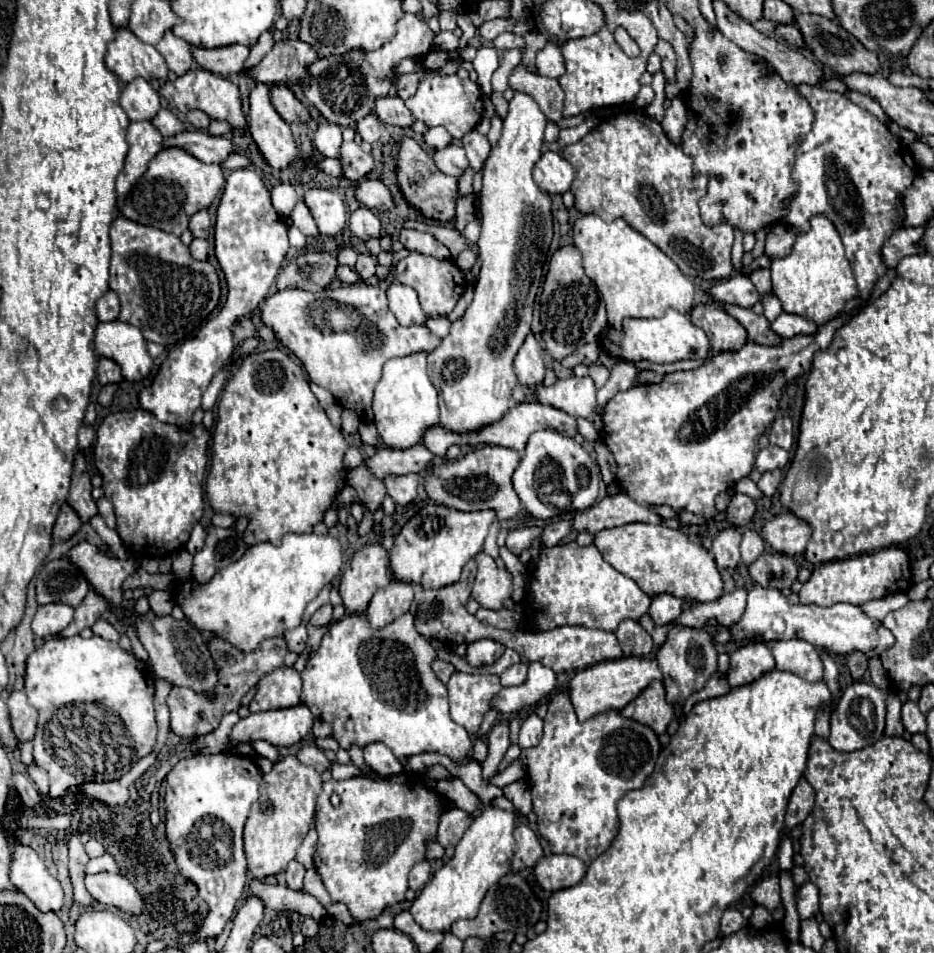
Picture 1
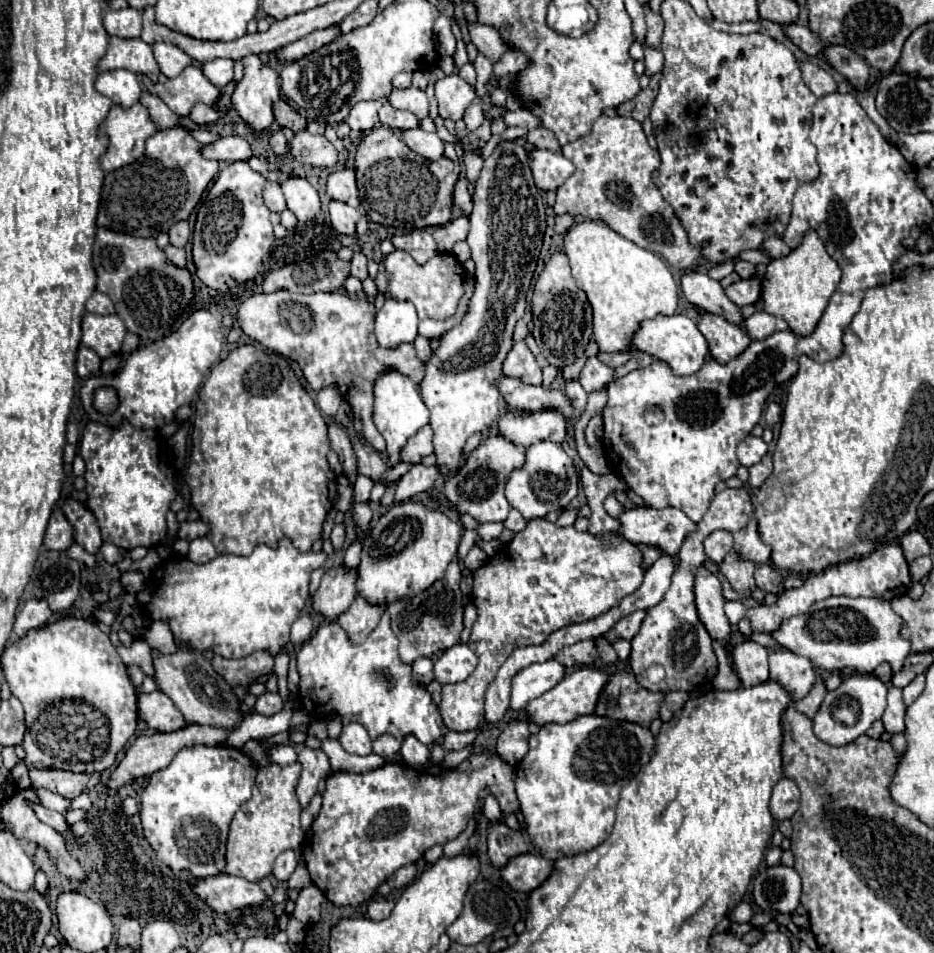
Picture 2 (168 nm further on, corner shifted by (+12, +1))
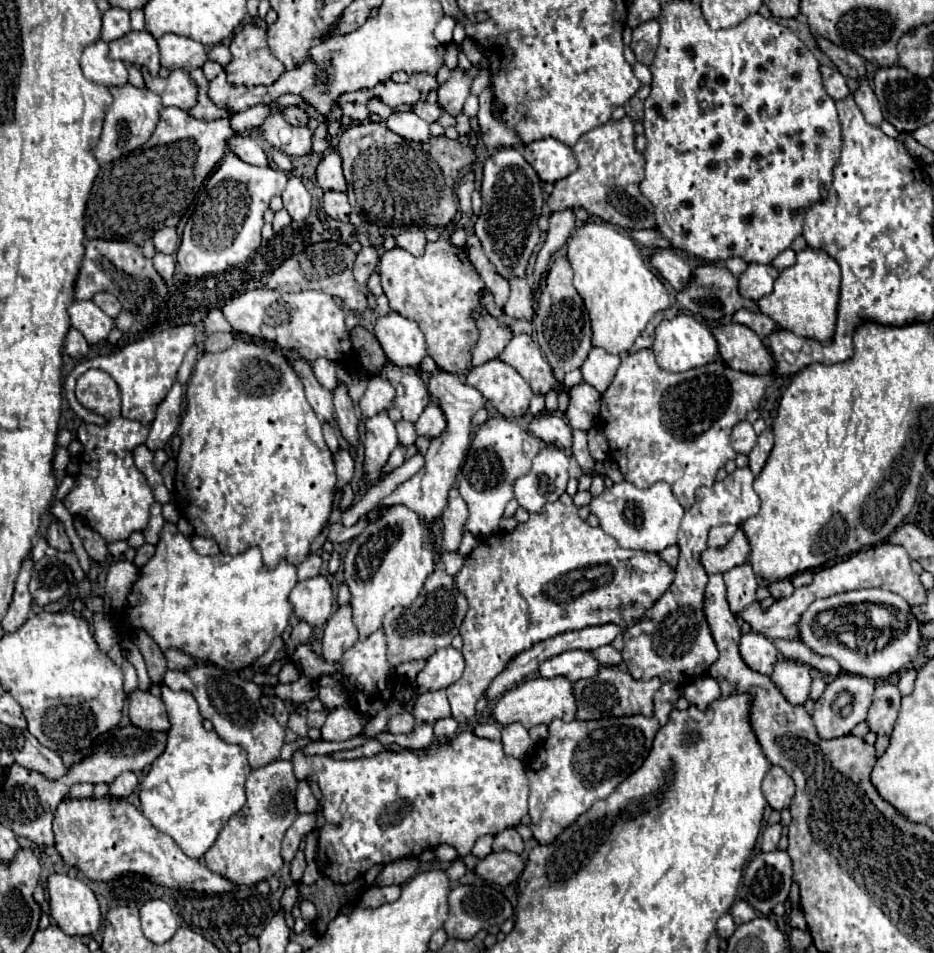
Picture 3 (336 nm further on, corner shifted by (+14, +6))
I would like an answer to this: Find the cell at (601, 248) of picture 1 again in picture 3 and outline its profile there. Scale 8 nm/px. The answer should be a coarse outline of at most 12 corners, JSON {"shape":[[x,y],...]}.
{"shape":[[626,231],[568,241],[592,345],[620,355],[670,307]]}

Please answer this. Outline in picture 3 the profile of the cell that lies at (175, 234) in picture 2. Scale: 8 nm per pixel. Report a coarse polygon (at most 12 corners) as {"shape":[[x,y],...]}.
{"shape":[[174,227],[156,231],[152,241],[158,253],[174,255],[180,237]]}

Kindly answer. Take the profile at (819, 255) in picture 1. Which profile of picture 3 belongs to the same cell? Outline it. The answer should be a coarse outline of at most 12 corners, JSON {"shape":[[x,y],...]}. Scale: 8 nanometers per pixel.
{"shape":[[804,249],[758,301],[780,329],[830,345],[840,267]]}

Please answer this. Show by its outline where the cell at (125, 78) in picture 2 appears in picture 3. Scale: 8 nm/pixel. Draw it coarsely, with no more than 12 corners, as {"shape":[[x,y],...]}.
{"shape":[[108,43],[82,53],[84,75],[100,85],[124,85],[128,71],[108,57]]}

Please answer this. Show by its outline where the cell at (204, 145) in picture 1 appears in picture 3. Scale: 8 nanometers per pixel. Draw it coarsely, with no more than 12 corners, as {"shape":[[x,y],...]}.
{"shape":[[248,135],[228,141],[232,153],[250,165],[270,165],[262,145]]}

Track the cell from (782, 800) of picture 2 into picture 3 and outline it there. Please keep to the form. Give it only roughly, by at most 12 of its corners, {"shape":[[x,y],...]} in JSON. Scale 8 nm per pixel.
{"shape":[[770,767],[762,793],[782,811],[794,797],[794,781],[782,767]]}

